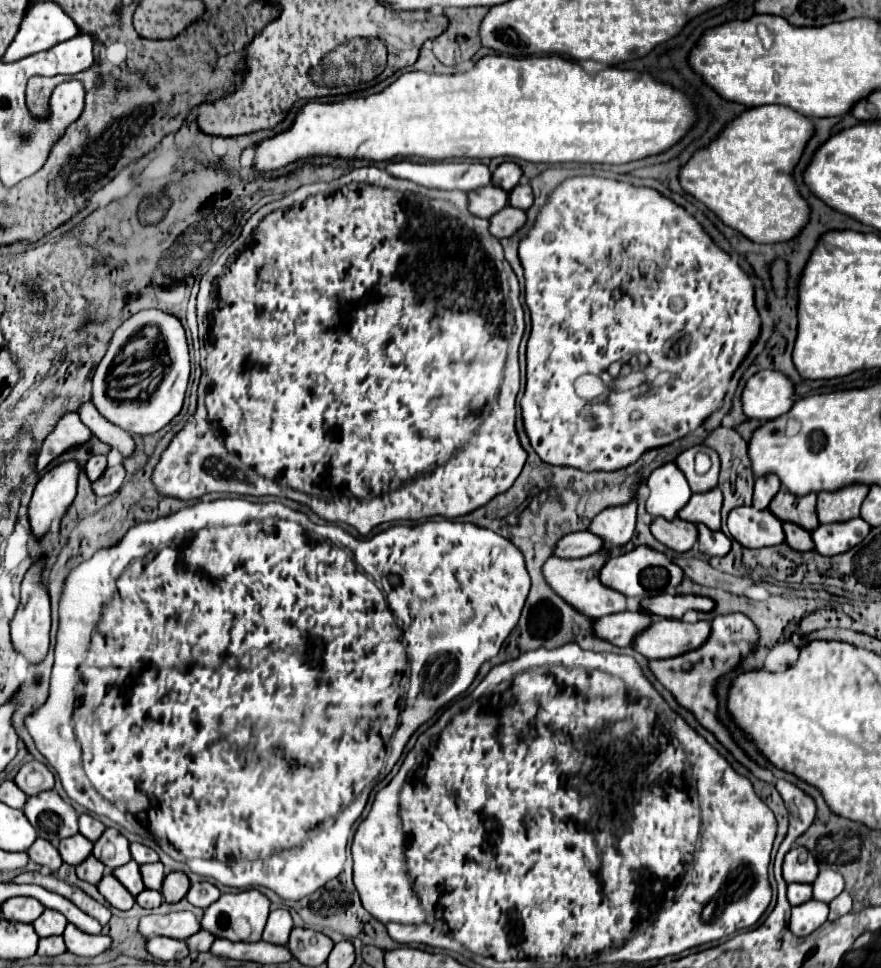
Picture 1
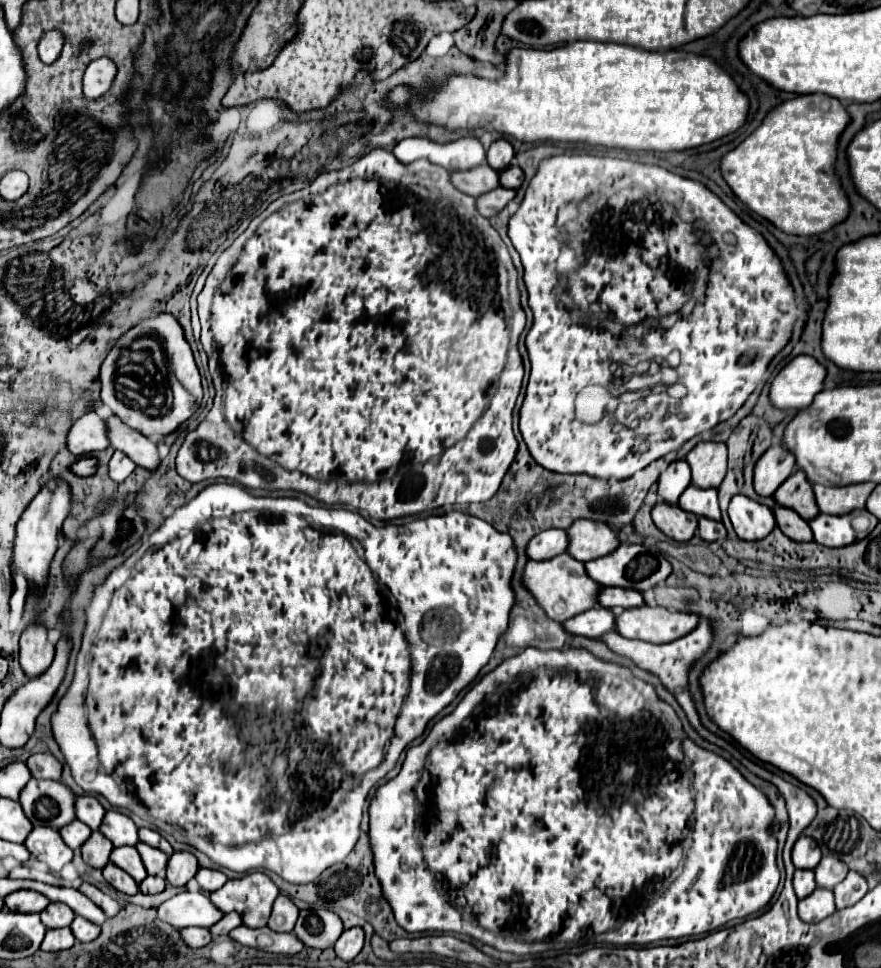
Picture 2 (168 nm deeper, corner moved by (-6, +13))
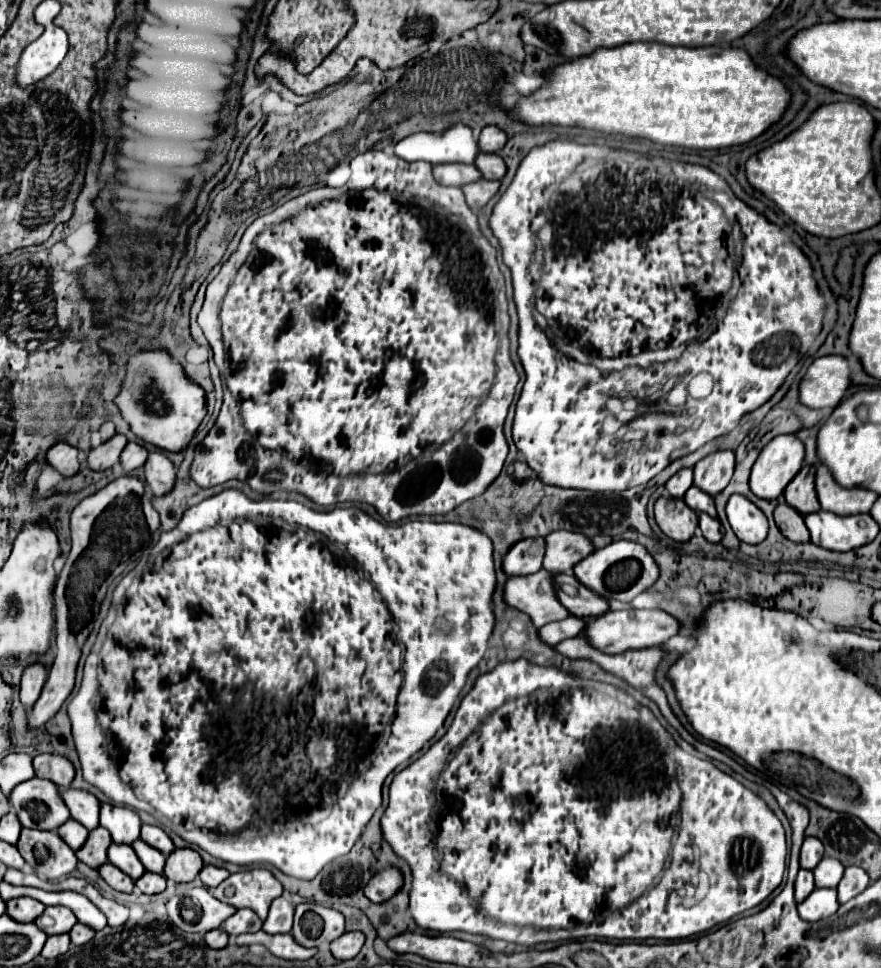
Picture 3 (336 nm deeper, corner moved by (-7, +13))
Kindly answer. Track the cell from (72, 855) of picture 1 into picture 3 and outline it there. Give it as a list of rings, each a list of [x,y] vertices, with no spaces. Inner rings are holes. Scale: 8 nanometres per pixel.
[[[68,819],[64,825],[58,827],[58,835],[72,847],[72,851],[78,851],[88,837],[88,829],[82,827],[78,821]]]

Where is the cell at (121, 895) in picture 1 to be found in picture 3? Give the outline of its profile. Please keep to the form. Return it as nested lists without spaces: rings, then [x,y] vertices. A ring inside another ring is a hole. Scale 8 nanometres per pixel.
[[[104,863],[100,869],[98,869],[100,877],[116,891],[124,891],[124,893],[130,893],[134,889],[134,881],[122,873],[118,867],[114,867],[112,863]]]

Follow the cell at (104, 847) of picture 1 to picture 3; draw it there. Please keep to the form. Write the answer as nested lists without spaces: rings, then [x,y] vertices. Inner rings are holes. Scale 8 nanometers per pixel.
[[[102,803],[100,813],[102,813],[102,827],[110,831],[114,843],[130,845],[140,837],[140,817],[136,811],[128,807]]]

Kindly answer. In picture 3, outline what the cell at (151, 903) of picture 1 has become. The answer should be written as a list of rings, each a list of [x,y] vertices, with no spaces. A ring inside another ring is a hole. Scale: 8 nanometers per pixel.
[[[144,873],[138,881],[136,887],[146,893],[146,895],[154,895],[154,893],[162,893],[166,889],[166,877],[158,875],[158,873]]]

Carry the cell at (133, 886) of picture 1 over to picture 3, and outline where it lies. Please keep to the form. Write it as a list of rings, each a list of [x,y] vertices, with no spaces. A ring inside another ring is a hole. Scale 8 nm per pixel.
[[[112,843],[108,847],[108,861],[112,865],[116,865],[118,869],[122,869],[126,875],[130,875],[134,881],[144,875],[144,865],[140,863],[140,859],[136,857],[136,853],[130,845]]]

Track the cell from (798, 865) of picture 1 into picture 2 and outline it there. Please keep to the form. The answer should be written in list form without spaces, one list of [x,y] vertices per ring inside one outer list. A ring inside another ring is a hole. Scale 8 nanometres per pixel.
[[[801,835],[797,839],[797,843],[793,845],[791,857],[793,857],[793,865],[797,869],[815,869],[821,861],[821,849],[815,843],[815,839],[811,839],[807,835]]]

